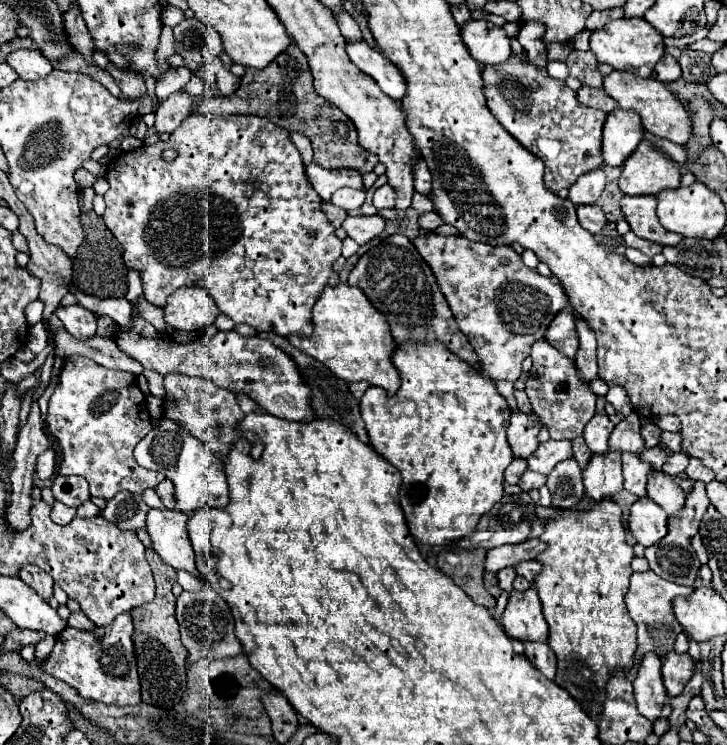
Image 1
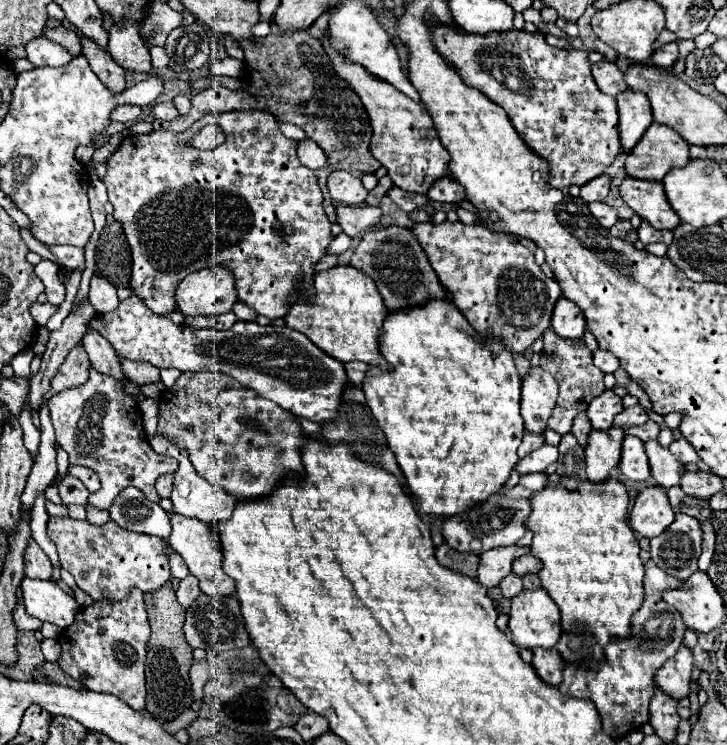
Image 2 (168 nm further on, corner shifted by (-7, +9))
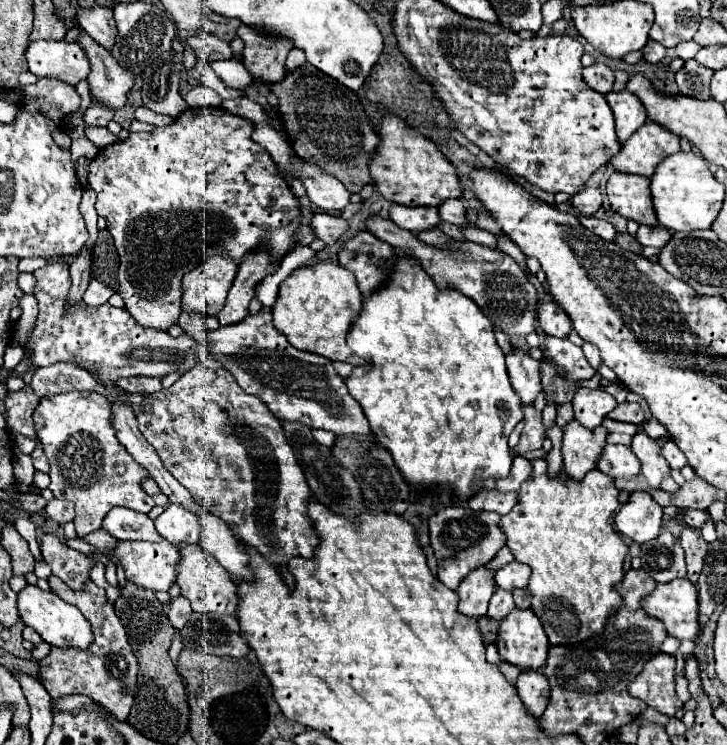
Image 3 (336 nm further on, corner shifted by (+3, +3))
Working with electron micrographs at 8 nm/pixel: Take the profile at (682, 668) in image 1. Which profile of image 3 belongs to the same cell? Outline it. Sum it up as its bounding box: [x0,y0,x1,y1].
[630,653,682,717]

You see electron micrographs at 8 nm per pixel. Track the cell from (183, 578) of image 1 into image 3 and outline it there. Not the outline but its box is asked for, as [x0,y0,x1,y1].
[168,595,192,629]

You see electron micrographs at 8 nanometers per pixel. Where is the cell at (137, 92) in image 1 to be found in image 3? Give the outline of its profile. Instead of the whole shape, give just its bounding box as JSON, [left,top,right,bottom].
[76,5,118,51]

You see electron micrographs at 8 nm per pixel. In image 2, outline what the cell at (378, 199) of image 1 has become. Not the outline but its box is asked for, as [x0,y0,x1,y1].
[386,187,428,213]

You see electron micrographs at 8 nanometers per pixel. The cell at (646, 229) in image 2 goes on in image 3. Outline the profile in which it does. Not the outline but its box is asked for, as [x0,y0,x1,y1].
[636,225,670,249]

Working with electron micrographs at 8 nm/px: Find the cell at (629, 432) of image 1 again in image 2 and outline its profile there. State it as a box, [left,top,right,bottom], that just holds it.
[614,403,648,427]

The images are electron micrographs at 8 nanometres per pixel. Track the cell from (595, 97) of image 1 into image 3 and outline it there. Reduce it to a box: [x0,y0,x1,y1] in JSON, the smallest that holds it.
[582,63,614,95]

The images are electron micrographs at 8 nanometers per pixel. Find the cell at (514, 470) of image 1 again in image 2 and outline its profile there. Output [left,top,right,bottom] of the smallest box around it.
[518,433,544,457]

